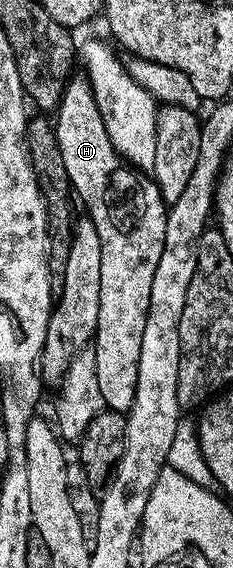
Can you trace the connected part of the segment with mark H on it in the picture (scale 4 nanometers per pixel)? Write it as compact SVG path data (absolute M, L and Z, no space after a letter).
M74 75L66 82L66 90L63 91L62 101L56 110L56 120L54 121L54 134L58 136L60 143L60 155L64 155L64 168L68 171L68 179L76 197L79 197L87 205L88 216L92 223L96 223L96 231L100 235L100 315L98 316L98 326L94 332L92 348L96 359L96 379L100 382L100 395L102 404L110 411L128 411L132 407L132 401L136 399L136 373L140 367L140 337L144 335L144 319L148 319L148 299L152 295L152 275L156 275L156 263L160 263L160 255L164 251L164 227L166 226L166 215L168 206L163 201L158 184L153 176L147 175L143 170L134 168L127 163L112 147L112 139L108 139L108 131L104 127L104 119L100 115L100 107L96 107L96 99L89 81L85 76Z

